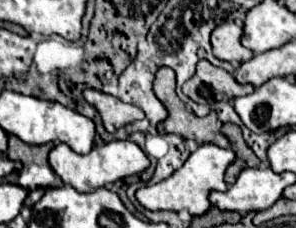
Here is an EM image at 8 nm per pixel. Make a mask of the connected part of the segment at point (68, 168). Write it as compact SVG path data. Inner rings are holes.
M111 141L107 145L93 147L87 155L79 155L69 145L59 143L49 153L49 165L63 179L63 183L71 185L79 193L89 193L89 191L95 191L97 187L103 187L107 183L115 183L123 177L145 171L149 167L149 159L139 149L139 145L133 141Z

